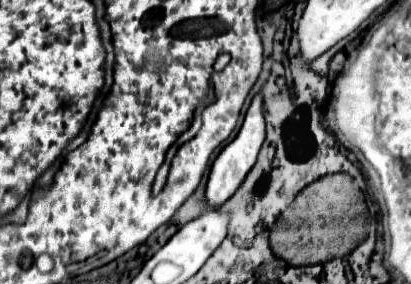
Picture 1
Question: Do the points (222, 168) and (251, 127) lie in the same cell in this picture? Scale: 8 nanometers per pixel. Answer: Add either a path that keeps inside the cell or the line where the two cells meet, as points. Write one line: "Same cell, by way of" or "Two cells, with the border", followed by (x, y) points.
Same cell, by way of (236, 149)

